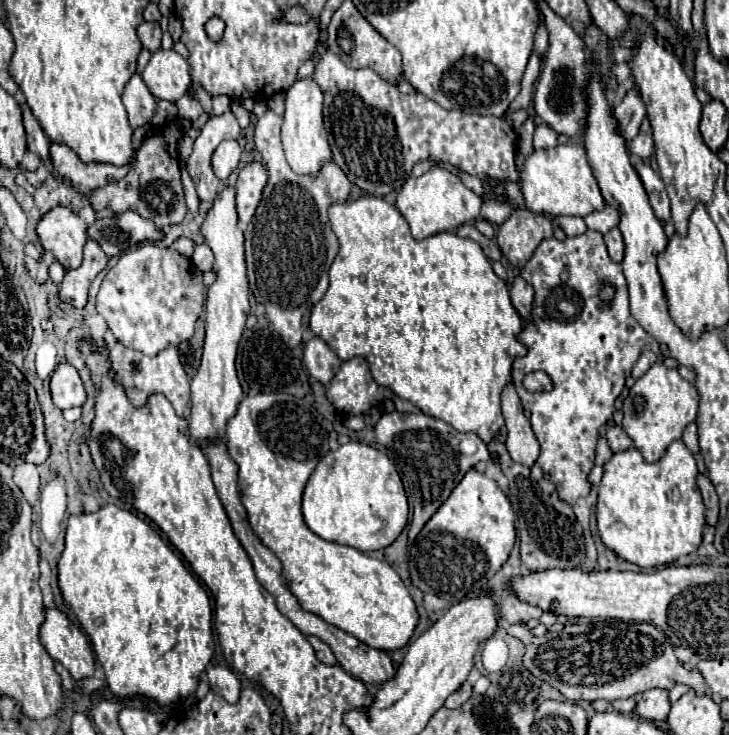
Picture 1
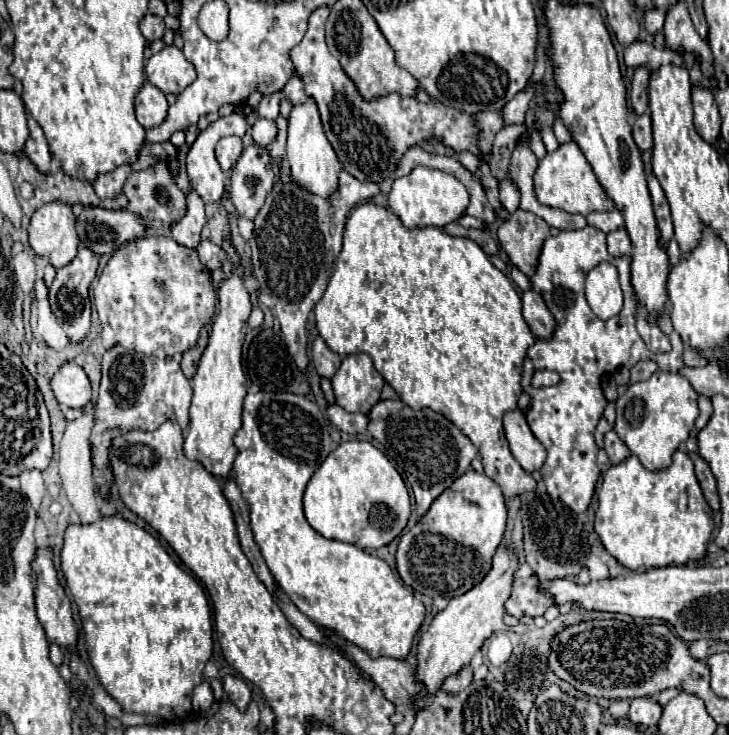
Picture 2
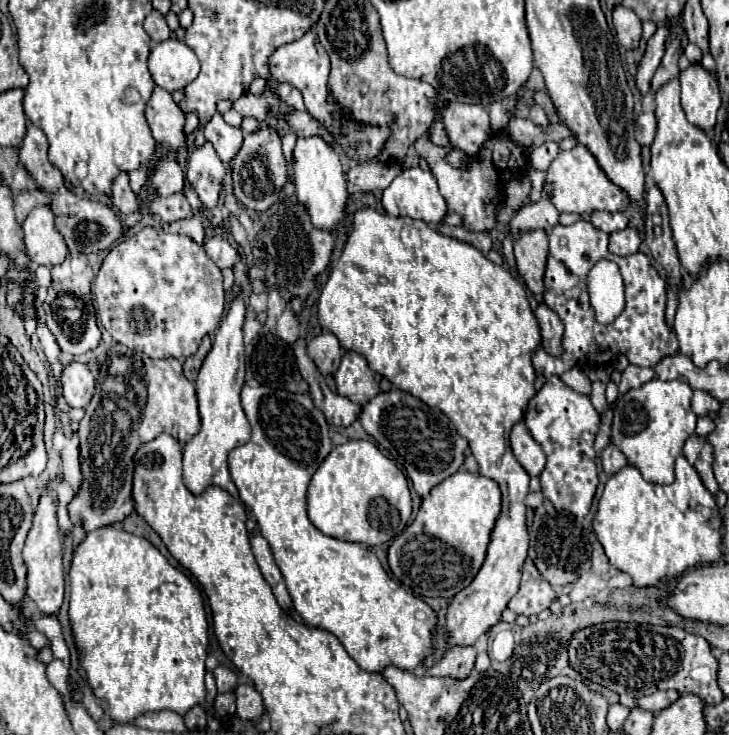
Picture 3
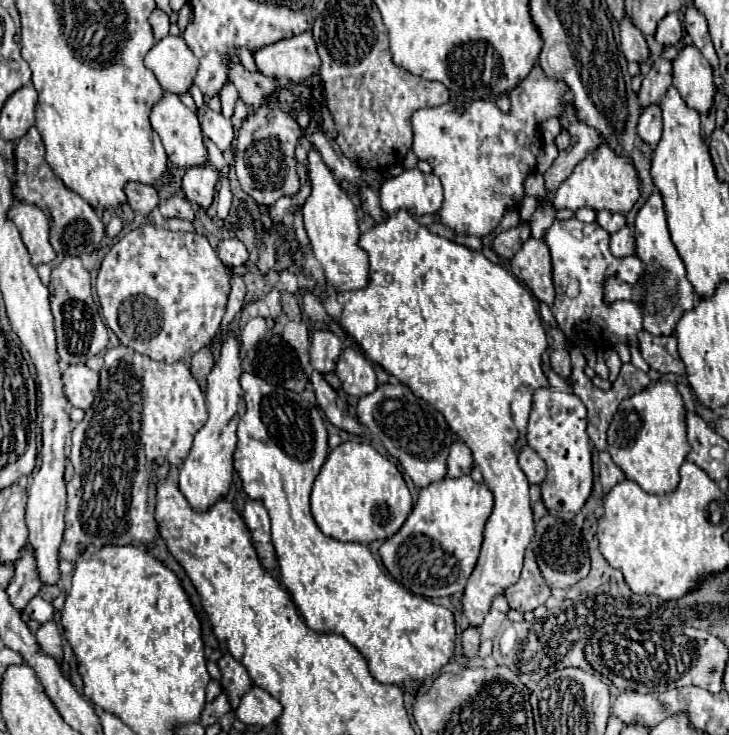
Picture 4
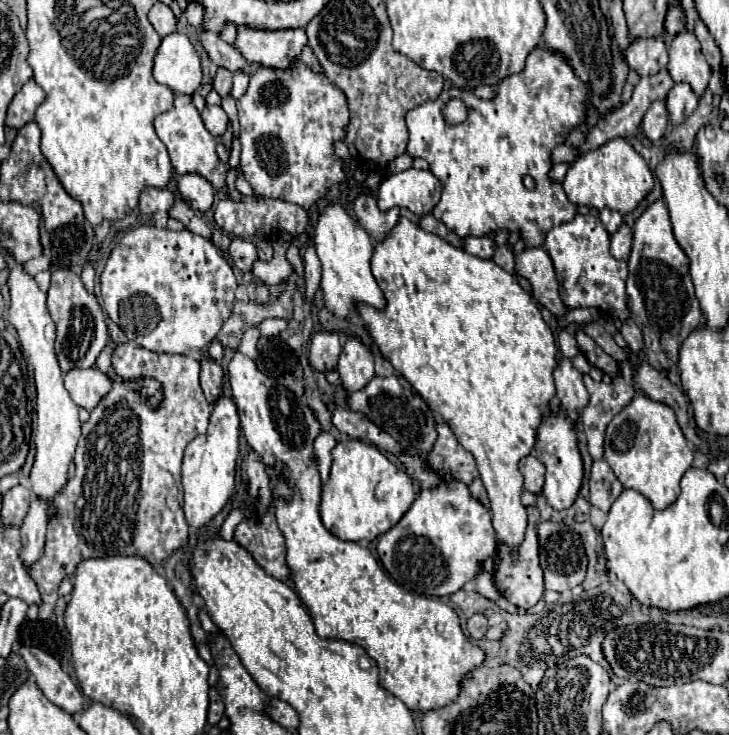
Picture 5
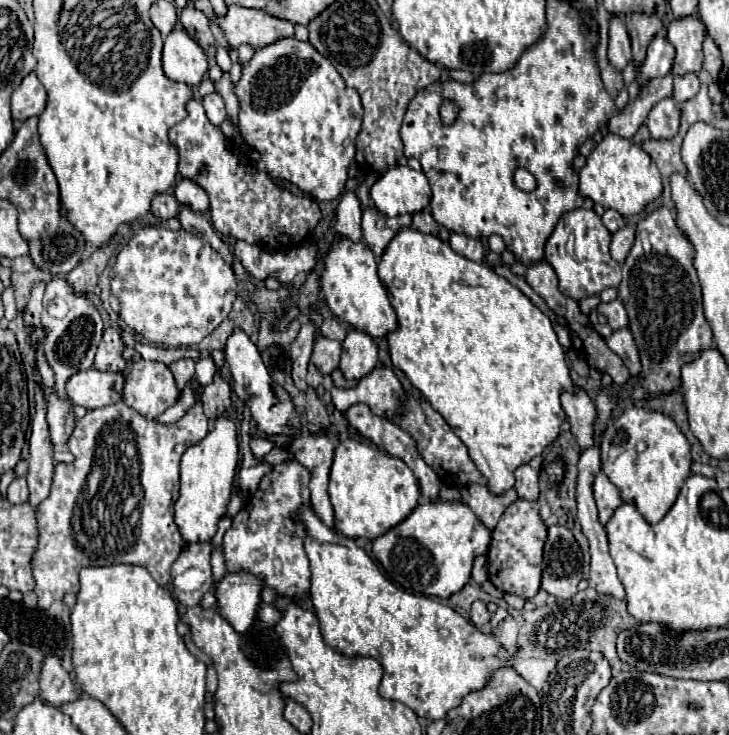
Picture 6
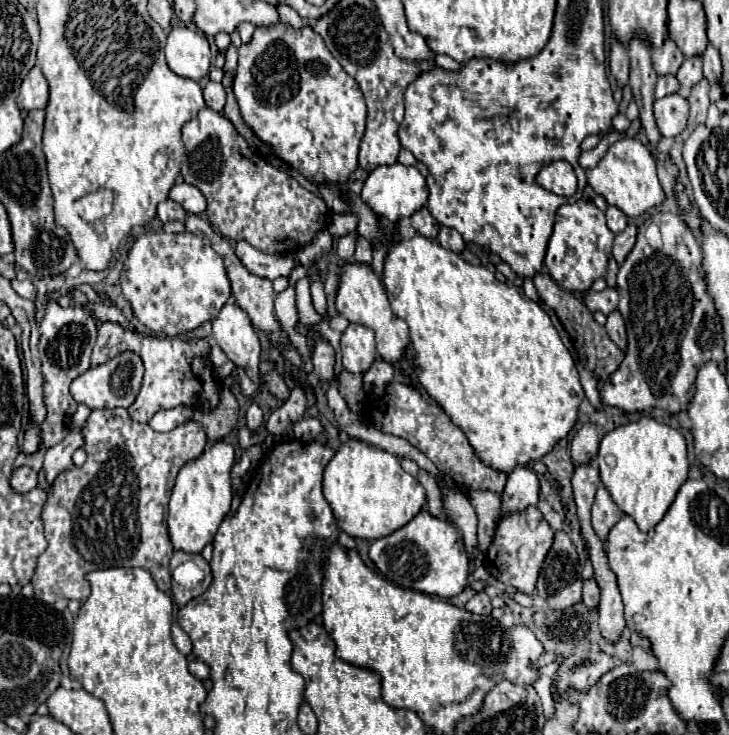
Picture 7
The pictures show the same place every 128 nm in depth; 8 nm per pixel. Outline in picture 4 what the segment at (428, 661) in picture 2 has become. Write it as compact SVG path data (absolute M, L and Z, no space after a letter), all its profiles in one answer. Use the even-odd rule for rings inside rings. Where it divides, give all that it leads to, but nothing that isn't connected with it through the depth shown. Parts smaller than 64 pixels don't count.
M406 210L372 226L370 232L362 234L360 246L370 256L370 282L362 290L338 294L338 302L344 306L340 326L362 346L368 360L380 364L416 396L428 400L444 414L448 426L472 450L484 482L494 494L494 510L486 522L482 552L462 598L470 624L480 626L490 610L492 598L502 594L508 584L516 584L524 550L534 536L528 480L518 466L518 452L526 444L532 396L538 388L548 386L548 378L542 370L542 354L548 348L546 330L532 292L514 274L490 262L482 252L428 232L428 228L420 226Z

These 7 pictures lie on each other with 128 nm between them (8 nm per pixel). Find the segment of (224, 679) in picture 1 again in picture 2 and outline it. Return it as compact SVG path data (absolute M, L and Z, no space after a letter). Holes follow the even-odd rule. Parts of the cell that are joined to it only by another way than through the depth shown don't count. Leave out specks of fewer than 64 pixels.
M224 676L222 682L224 682L224 692L228 694L230 702L232 702L240 712L244 712L244 710L248 708L250 700L252 700L250 686L248 686L242 678L238 678L238 676Z

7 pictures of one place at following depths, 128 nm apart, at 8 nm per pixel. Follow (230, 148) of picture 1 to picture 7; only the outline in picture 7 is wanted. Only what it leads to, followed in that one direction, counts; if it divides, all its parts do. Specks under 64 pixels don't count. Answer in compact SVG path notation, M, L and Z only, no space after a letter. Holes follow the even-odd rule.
M208 82L204 86L204 100L206 100L208 108L220 112L226 104L226 92L224 92L222 84L220 82Z

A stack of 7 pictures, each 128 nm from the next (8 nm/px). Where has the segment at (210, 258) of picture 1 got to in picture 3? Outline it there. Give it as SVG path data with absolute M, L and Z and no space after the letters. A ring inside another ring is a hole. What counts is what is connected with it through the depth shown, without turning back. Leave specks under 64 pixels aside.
M214 236L204 244L204 248L218 268L232 268L240 260L240 252L226 238Z

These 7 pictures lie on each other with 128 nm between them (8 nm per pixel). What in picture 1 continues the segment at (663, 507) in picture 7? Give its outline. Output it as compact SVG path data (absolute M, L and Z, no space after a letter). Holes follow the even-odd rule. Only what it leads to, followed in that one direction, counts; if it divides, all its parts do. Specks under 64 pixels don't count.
M656 362L630 388L630 394L622 404L622 428L632 438L634 446L640 450L646 462L658 462L666 454L666 448L674 440L682 438L684 428L696 420L698 402L700 396L696 388L688 380L684 380L678 370L666 368L662 362Z

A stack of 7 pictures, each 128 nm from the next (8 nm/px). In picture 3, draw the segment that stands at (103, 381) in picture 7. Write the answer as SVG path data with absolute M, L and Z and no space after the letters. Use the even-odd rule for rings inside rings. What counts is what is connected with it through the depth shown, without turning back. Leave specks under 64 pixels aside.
M72 362L66 366L62 384L64 384L64 398L72 408L86 408L96 388L94 376L80 362Z

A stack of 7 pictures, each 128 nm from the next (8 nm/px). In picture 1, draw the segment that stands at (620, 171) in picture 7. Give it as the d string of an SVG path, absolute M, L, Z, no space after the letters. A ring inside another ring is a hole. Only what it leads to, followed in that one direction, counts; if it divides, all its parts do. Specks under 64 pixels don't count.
M578 142L560 144L556 148L534 150L526 158L520 174L520 190L526 198L528 210L550 216L588 216L594 210L604 208L604 198L592 176L592 168L584 156L584 148Z

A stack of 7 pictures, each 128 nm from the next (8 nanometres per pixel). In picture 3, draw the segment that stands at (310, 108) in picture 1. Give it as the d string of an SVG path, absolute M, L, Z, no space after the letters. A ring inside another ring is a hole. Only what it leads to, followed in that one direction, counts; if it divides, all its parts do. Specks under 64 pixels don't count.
M318 136L298 138L294 148L294 178L296 178L298 202L306 208L314 228L338 232L348 214L348 208L346 208L348 190L346 190L344 170L334 148L330 148Z

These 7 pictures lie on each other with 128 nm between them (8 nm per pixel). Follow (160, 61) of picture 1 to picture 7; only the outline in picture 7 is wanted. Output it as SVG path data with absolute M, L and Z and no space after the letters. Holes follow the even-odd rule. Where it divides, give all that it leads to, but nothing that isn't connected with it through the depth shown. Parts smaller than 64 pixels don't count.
M172 28L166 42L166 62L178 76L202 80L210 68L210 44L194 28Z

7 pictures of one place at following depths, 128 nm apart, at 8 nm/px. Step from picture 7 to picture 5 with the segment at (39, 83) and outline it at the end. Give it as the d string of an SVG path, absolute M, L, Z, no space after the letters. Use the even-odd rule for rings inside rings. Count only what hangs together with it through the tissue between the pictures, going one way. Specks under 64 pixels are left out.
M30 78L14 96L14 100L10 102L8 108L8 116L6 116L6 126L10 128L22 128L24 124L34 120L34 112L36 108L46 100L46 92Z

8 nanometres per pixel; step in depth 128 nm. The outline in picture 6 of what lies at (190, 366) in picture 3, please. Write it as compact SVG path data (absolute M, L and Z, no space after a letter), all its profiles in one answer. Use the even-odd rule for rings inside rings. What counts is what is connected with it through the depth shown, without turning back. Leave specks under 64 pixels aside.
M216 374L214 382L202 388L202 408L204 408L204 414L206 414L208 420L216 420L230 406L232 406L230 386L228 386L228 382L220 374Z

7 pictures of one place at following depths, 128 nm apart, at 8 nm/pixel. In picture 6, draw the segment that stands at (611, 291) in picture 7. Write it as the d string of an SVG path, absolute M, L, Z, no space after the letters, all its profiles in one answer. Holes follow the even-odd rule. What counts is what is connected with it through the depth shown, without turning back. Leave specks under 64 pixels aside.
M616 298L612 302L600 302L596 310L598 310L598 314L602 314L602 316L608 318L608 326L612 330L628 326L628 316L626 316L626 310L624 310L620 298Z

